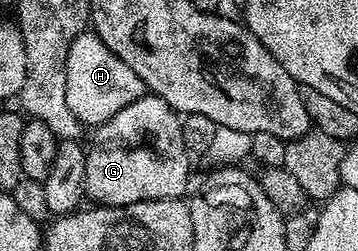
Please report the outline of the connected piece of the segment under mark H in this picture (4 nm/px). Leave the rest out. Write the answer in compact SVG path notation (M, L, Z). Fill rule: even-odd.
M92 30L82 31L79 37L75 37L75 41L71 41L67 55L67 105L71 105L71 113L75 113L82 125L106 123L111 117L115 117L115 113L133 107L136 99L145 94L143 81L139 81L139 77L127 65L123 65L123 61L119 61L119 57L115 57L115 53L111 53L111 49L107 49L107 45Z

